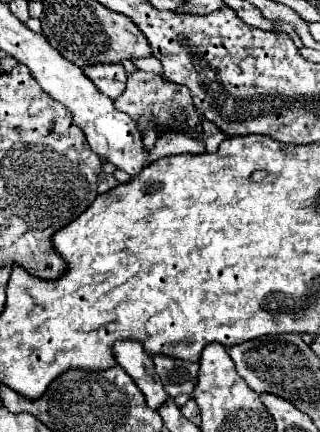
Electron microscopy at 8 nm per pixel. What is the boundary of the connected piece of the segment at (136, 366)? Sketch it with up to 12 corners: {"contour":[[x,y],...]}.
{"contour":[[118,341],[116,363],[134,379],[148,407],[168,395],[142,343]]}

